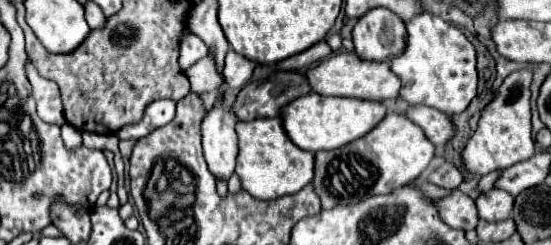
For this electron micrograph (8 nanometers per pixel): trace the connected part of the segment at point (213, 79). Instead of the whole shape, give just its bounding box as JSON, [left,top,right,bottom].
[185,52,223,94]

